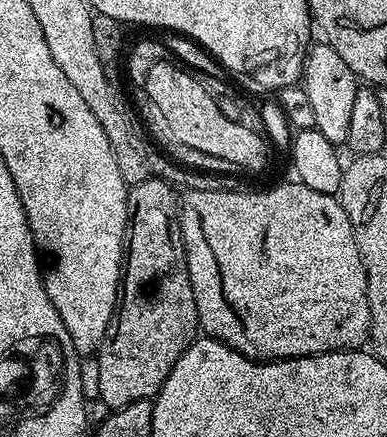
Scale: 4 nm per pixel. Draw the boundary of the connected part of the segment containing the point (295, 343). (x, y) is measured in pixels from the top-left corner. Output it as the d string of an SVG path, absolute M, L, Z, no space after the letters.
M290 180L290 185L277 185L274 189L261 189L258 193L240 193L237 189L193 189L186 197L182 196L179 201L179 220L181 222L181 238L185 244L185 258L187 259L187 271L191 279L191 291L195 295L195 307L197 308L197 324L200 332L207 337L213 337L221 341L227 347L239 351L245 357L253 361L286 361L292 357L313 357L316 353L340 353L353 351L366 344L369 337L369 296L367 295L367 275L363 267L363 259L359 255L359 247L355 243L355 235L351 227L351 219L347 219L347 211L341 205L340 200L334 194L323 191L311 191L311 187L301 184L300 181Z

